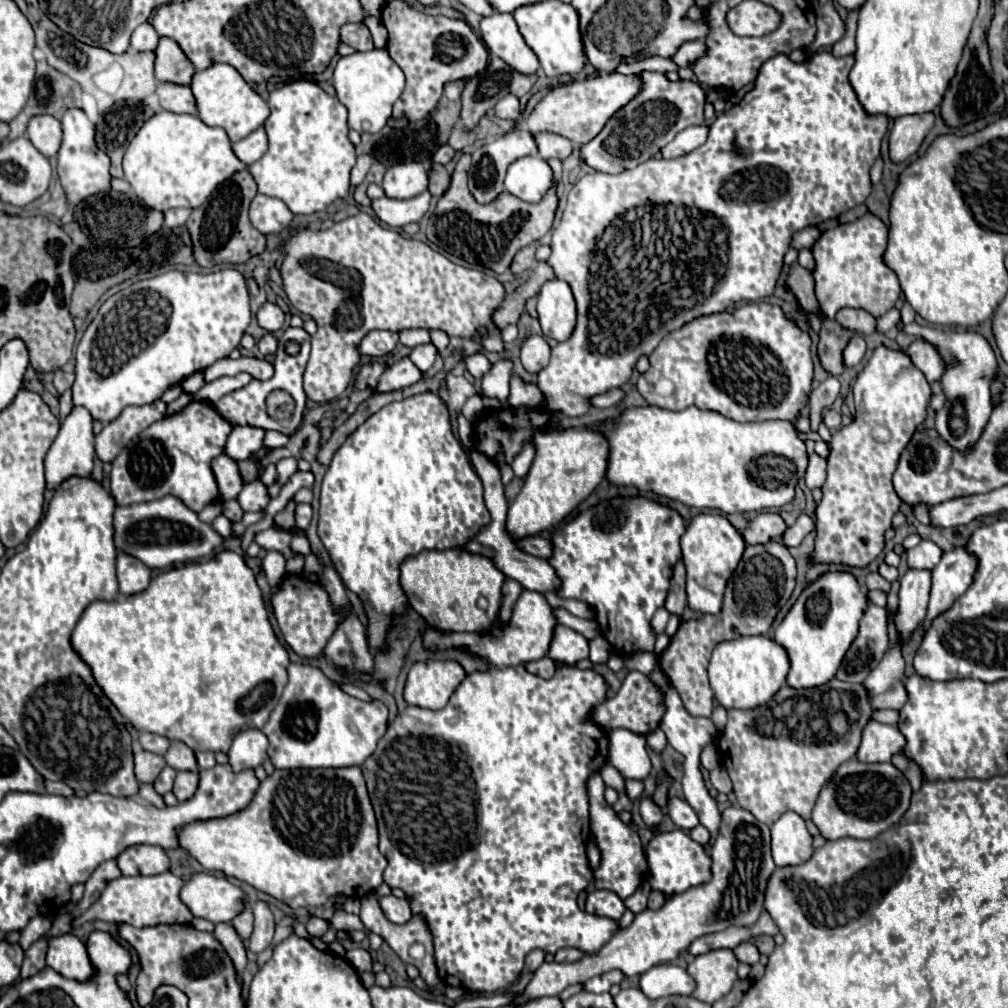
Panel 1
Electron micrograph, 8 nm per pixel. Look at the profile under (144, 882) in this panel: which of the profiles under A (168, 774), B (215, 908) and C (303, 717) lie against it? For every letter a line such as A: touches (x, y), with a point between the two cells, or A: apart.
A: apart
B: touches (182, 901)
C: apart

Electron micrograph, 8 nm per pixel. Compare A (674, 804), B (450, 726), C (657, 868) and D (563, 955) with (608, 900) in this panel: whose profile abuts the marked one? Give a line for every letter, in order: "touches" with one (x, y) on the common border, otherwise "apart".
A: apart
B: touches (600, 915)
C: apart
D: apart

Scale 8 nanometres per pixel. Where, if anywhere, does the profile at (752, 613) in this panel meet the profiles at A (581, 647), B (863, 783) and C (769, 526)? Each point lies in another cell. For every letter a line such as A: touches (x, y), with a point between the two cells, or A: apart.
A: apart
B: apart
C: touches (763, 543)

